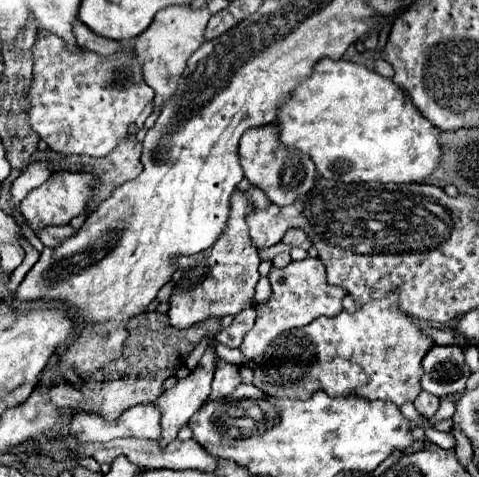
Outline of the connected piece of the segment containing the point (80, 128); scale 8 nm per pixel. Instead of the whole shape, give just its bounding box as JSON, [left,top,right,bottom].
[30,32,154,156]

